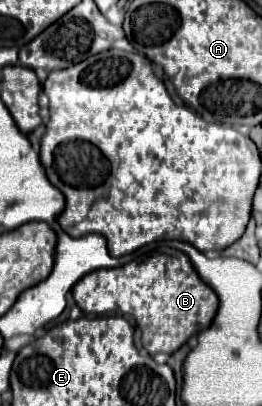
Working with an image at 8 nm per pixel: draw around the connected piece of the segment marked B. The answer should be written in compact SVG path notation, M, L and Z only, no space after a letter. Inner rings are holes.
M168 250L142 264L132 262L120 268L94 270L72 286L72 296L86 316L118 312L118 308L130 306L128 312L134 316L142 332L142 344L150 356L156 356L158 352L176 352L192 334L208 328L218 308L214 290L200 280L192 262L180 250Z

